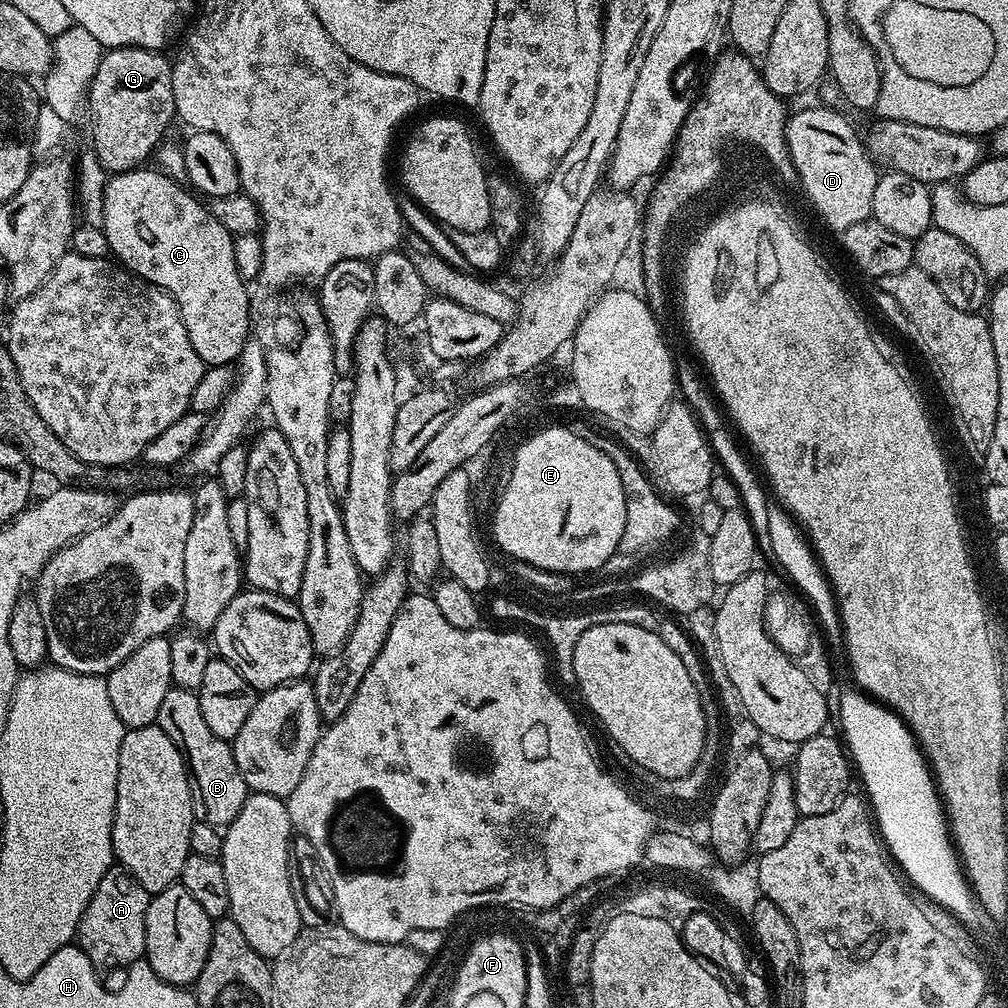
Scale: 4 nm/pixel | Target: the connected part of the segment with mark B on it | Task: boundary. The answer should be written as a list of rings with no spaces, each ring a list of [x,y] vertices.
[[[173,686],[166,698],[162,698],[155,724],[184,755],[184,762],[188,766],[188,781],[192,787],[193,817],[201,824],[231,824],[248,801],[250,790],[242,778],[242,770],[238,770],[238,762],[234,762],[231,743],[218,738],[218,734],[206,726],[199,695],[193,689]]]

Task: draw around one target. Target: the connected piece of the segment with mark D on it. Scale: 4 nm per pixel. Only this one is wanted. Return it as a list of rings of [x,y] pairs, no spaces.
[[[815,107],[793,111],[789,115],[786,142],[799,187],[804,187],[817,214],[841,233],[854,226],[854,222],[871,217],[878,168],[862,143],[861,133],[860,136],[856,133],[855,126],[843,116],[843,111]]]

